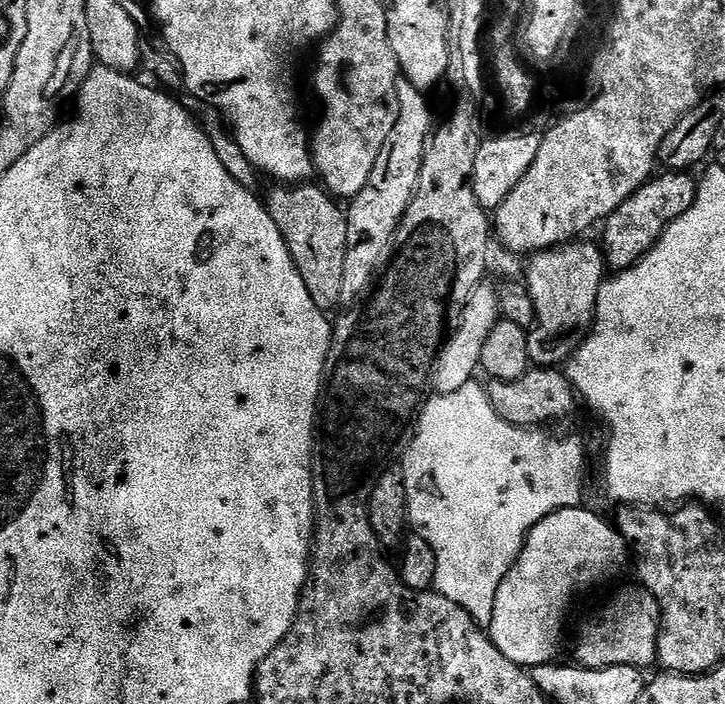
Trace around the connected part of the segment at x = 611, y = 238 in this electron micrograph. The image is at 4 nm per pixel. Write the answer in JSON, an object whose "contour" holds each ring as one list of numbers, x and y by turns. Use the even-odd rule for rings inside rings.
{"contour":[[664,170,661,173,661,176,656,174,649,178,634,195,622,202,622,206,618,206,618,210,614,210,614,214,603,221,602,251,609,269,623,270,637,264,658,242,658,238,662,238,666,229,682,218,690,206,694,206,697,177,684,170]]}

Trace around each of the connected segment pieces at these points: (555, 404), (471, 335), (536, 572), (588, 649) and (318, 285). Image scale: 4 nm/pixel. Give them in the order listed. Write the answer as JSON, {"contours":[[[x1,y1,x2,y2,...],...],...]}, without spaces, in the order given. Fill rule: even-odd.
{"contours":[[[529,367,526,374,517,380,489,379,486,385,490,406,506,422,510,422,515,428,532,428,533,426,548,426,551,420,560,420,568,416,578,405,578,392,572,384,563,376,559,367,538,368]],[[481,282,470,294,470,298,462,305,456,324,456,333,447,337,441,347,439,356,434,361,431,387,439,394,454,394,454,390,468,388,471,378,480,368,482,346,486,346,486,338,494,328,500,315,500,297,495,287,491,288,488,282]],[[581,506,558,510,528,531,515,566,498,586,494,618,486,625,494,646,510,662,525,670,553,663,564,636,564,615,576,595,595,584,606,583,612,572,619,570,620,563,629,559,630,549,624,537,609,521,608,524,588,506]],[[643,586,624,588,616,592,589,620,580,624,580,633,576,636,575,663,582,668,613,668,630,666,648,670,657,663,656,639,660,633,660,607]],[[300,182,295,186,276,186,266,196,266,207,290,250,290,258,294,258,294,266,298,266,298,274,302,274,302,282,306,282,306,290,310,290,310,298,314,298,314,306,328,314,331,308,339,309,342,304,348,217,345,209,323,187,313,184]]]}

